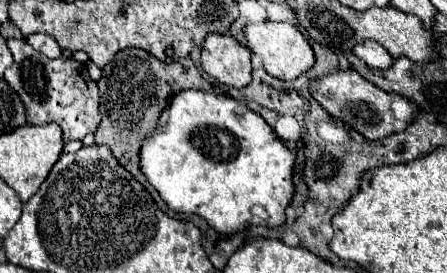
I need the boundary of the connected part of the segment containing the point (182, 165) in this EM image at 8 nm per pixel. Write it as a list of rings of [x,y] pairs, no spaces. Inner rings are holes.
[[[181,90],[173,94],[167,102],[155,132],[151,132],[139,154],[139,166],[147,182],[159,192],[169,210],[183,214],[197,214],[207,220],[207,224],[219,234],[233,234],[245,230],[253,224],[283,226],[285,208],[291,202],[295,192],[293,188],[293,162],[295,152],[287,142],[283,142],[273,128],[249,106],[239,104],[231,96],[203,92],[203,90]],[[251,206],[263,206],[269,214],[269,220],[253,218]]]

